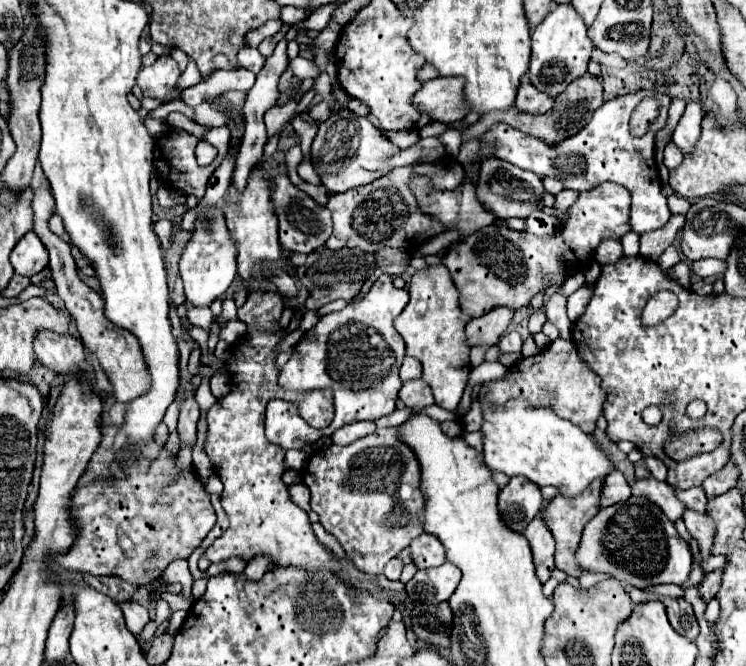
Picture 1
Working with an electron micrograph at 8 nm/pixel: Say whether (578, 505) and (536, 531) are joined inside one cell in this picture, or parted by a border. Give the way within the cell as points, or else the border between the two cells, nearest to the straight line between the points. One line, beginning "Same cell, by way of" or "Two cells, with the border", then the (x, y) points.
Two cells, with the border (540, 513), (541, 518), (546, 522), (556, 542), (556, 567)

